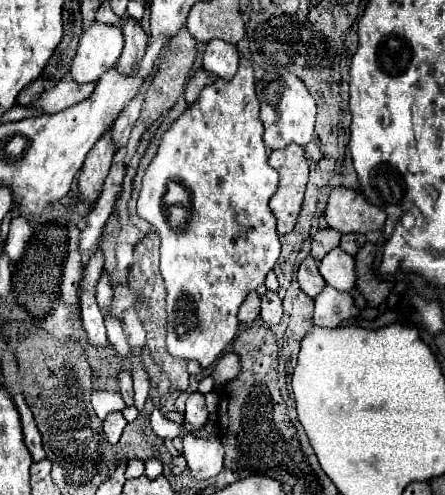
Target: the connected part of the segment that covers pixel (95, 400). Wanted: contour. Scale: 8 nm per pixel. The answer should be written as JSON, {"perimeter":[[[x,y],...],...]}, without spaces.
{"perimeter":[[[94,391],[92,393],[92,407],[98,415],[100,421],[104,421],[104,417],[112,411],[122,411],[124,409],[124,401],[120,393],[110,393],[110,391]]]}

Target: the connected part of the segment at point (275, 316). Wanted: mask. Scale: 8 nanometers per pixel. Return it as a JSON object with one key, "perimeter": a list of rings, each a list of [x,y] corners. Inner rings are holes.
{"perimeter":[[[266,291],[266,295],[262,297],[262,313],[260,313],[262,321],[266,325],[276,325],[282,319],[282,301],[278,297],[278,293],[274,291]]]}

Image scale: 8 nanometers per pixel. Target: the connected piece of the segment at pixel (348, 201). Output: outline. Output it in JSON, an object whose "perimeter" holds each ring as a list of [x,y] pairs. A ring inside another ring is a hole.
{"perimeter":[[[334,187],[330,191],[324,219],[328,227],[340,233],[372,233],[380,231],[386,221],[386,213],[370,205],[362,193],[346,187]]]}

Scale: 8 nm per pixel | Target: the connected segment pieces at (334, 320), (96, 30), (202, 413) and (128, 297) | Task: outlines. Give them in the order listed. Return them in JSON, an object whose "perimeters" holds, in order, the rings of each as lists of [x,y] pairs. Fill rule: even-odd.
{"perimeters":[[[[324,287],[324,291],[314,299],[314,325],[336,329],[342,321],[350,317],[358,317],[358,309],[354,307],[354,299],[350,293],[336,291],[334,287]]],[[[90,23],[78,43],[70,65],[70,75],[76,83],[98,81],[104,71],[114,67],[120,59],[124,37],[120,27]]],[[[192,393],[186,399],[186,411],[184,411],[184,419],[194,425],[194,427],[202,427],[208,421],[208,411],[204,405],[204,395],[202,393]]],[[[114,285],[114,301],[110,305],[110,313],[114,317],[122,317],[122,311],[136,305],[136,295],[130,291],[130,287],[124,285]]]]}

